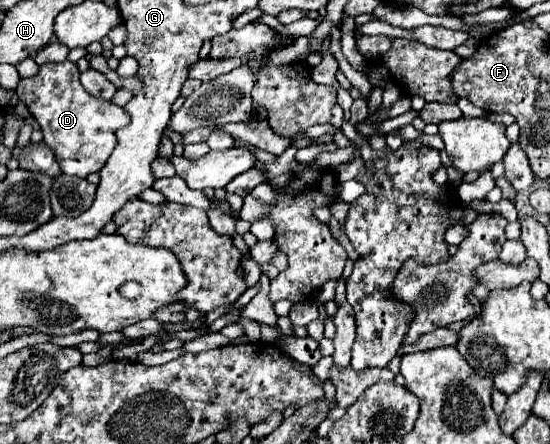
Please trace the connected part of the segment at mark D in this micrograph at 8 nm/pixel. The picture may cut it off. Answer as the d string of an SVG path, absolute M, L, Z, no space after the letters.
M71 61L41 65L35 77L19 81L17 95L41 125L45 143L53 149L61 171L67 175L87 177L89 173L101 171L109 153L113 153L117 141L115 131L129 123L129 115L123 107L85 93L79 83L79 69Z

